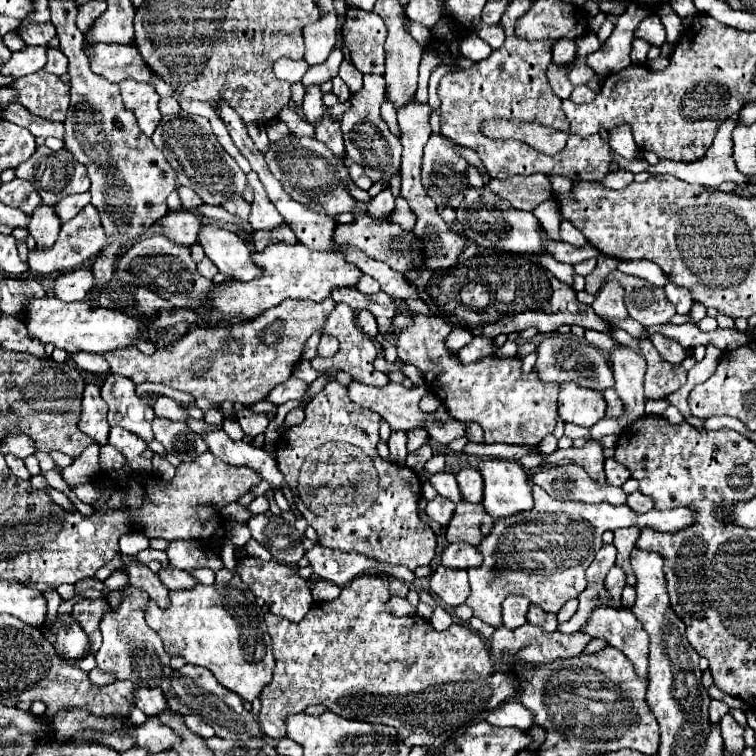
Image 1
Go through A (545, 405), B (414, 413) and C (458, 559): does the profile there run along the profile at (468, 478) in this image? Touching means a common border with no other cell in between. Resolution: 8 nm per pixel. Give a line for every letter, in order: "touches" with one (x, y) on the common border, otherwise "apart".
A: apart
B: apart
C: apart

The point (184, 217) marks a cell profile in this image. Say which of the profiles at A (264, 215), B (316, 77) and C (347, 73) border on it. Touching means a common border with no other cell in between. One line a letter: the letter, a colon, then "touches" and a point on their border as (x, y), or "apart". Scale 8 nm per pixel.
A: apart
B: apart
C: apart

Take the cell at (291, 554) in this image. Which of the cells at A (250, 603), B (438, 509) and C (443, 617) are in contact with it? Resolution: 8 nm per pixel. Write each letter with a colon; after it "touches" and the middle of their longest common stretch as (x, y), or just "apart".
A: apart
B: apart
C: apart

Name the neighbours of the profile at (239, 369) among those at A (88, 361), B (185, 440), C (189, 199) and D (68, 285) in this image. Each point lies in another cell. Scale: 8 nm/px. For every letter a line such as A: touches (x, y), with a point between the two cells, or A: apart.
A: touches (105, 362)
B: apart
C: apart
D: apart

